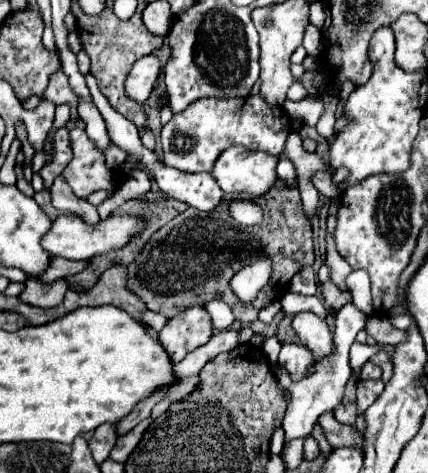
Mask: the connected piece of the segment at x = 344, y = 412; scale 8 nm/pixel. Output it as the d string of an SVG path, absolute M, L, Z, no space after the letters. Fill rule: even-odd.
M348 404L348 406L338 406L334 410L336 418L340 418L342 424L350 424L350 426L356 426L360 432L364 430L364 416L356 414L356 404Z

